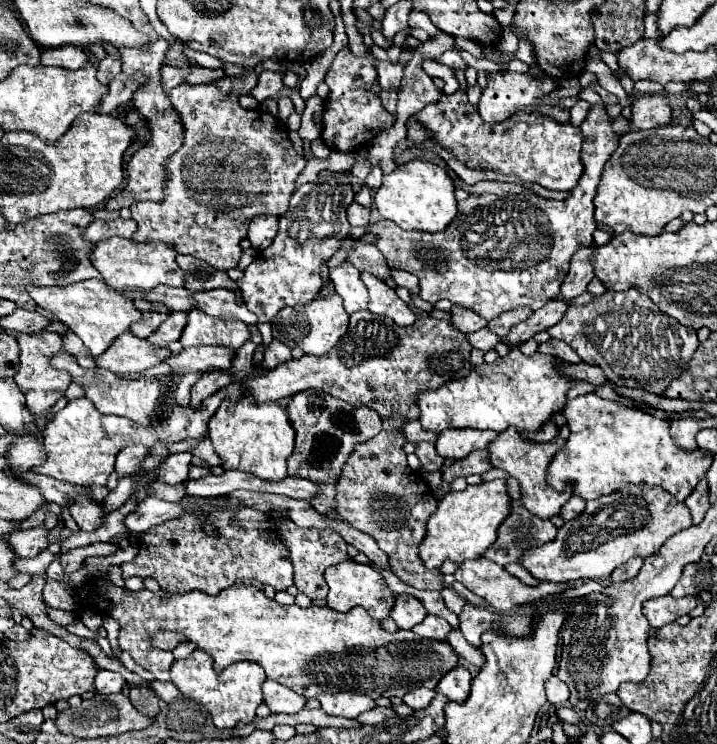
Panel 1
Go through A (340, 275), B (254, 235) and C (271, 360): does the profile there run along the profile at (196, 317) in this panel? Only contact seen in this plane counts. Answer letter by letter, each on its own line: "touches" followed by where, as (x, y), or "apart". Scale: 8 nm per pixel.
A: apart
B: apart
C: apart

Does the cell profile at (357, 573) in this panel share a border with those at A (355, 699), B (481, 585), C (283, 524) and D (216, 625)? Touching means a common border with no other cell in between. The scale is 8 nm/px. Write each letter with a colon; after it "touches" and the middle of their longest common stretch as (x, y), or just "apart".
A: apart
B: apart
C: touches (324, 575)
D: touches (355, 606)

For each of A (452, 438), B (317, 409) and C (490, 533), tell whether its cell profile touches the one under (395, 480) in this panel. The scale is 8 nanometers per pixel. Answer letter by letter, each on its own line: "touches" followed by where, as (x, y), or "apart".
A: apart
B: touches (354, 447)
C: touches (424, 538)

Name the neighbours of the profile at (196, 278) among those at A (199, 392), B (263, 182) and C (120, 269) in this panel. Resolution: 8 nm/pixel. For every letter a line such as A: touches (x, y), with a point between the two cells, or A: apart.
A: apart
B: touches (203, 260)
C: touches (180, 268)

